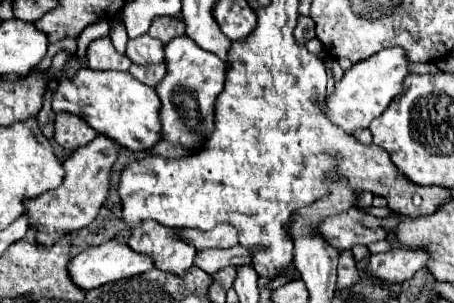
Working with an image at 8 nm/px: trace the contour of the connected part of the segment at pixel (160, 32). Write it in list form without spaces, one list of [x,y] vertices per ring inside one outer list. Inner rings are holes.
[[[156,17],[152,21],[152,25],[150,25],[148,35],[168,43],[170,39],[184,35],[184,29],[186,29],[186,25],[184,25],[182,19],[176,19],[176,17]]]

